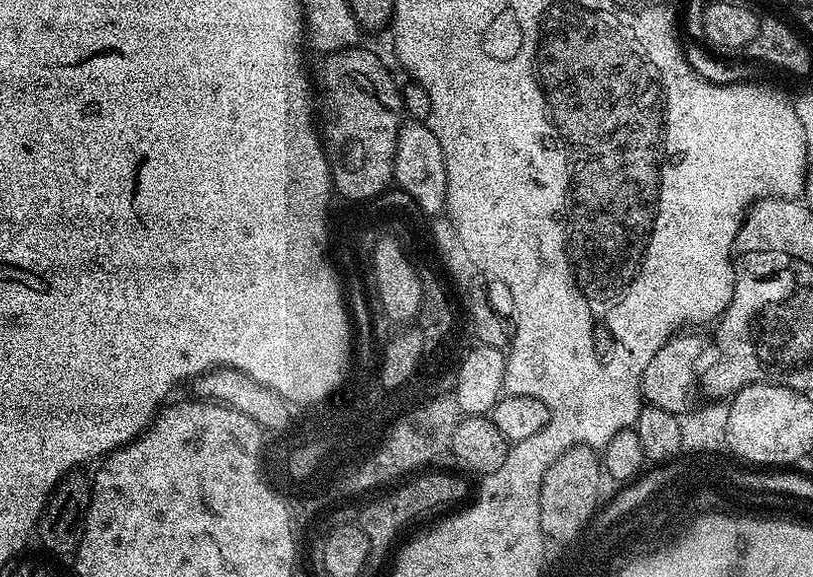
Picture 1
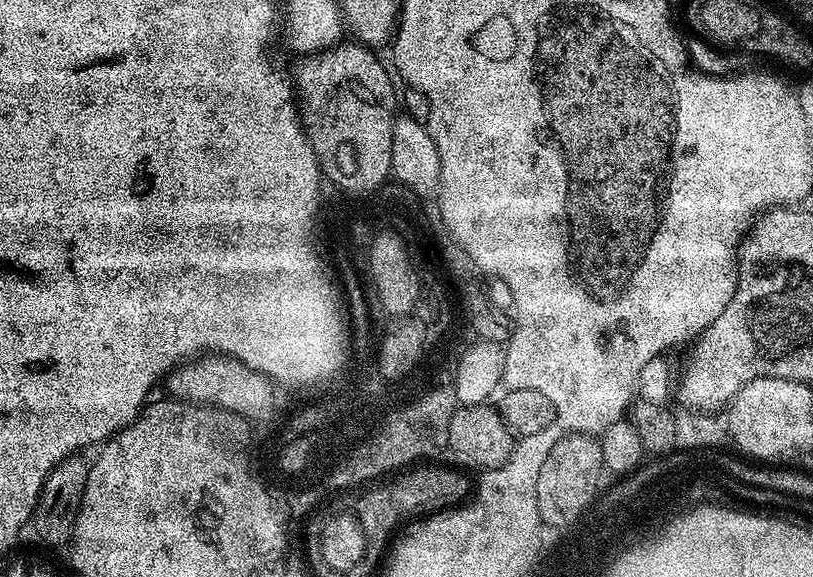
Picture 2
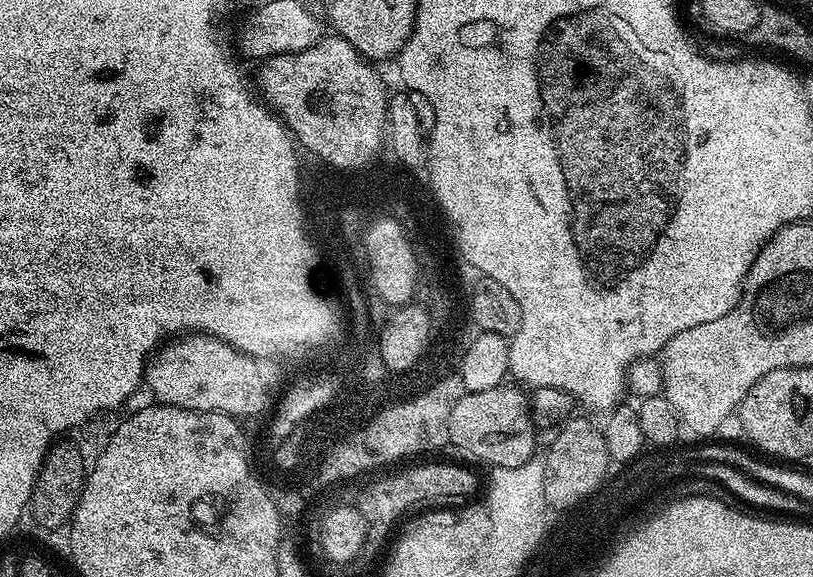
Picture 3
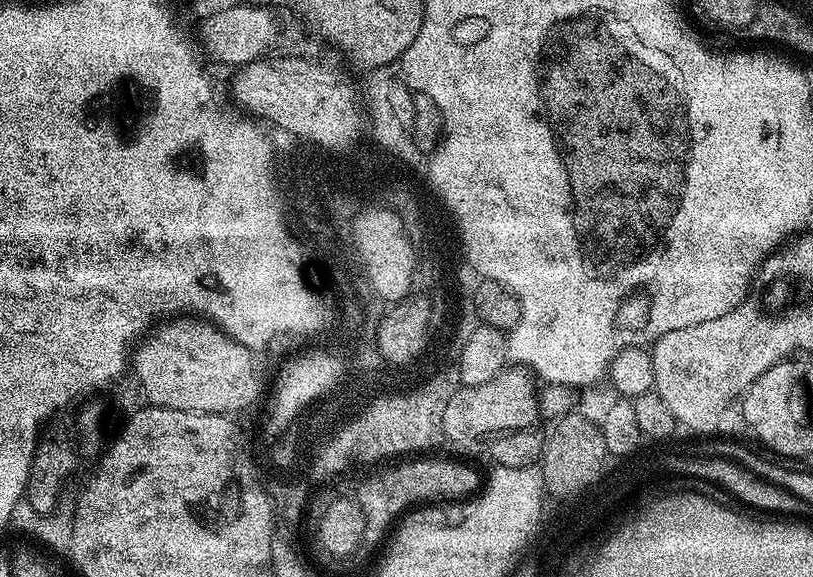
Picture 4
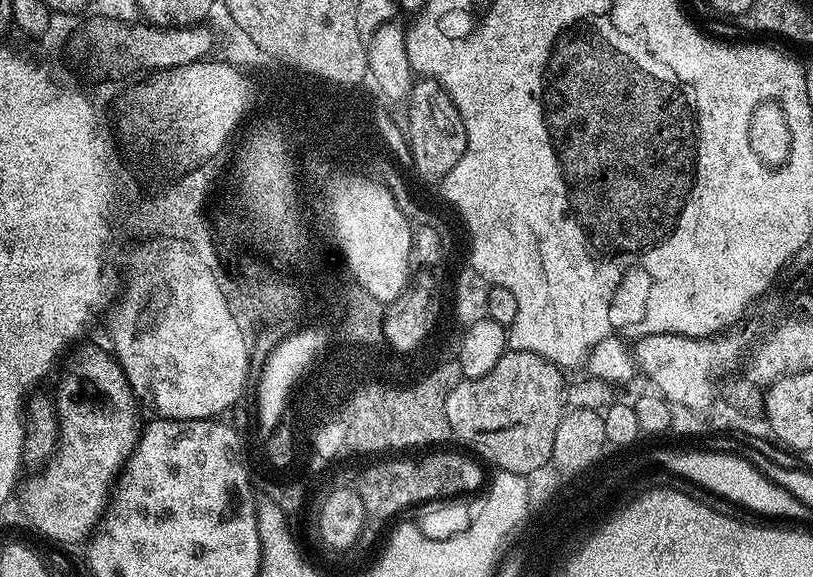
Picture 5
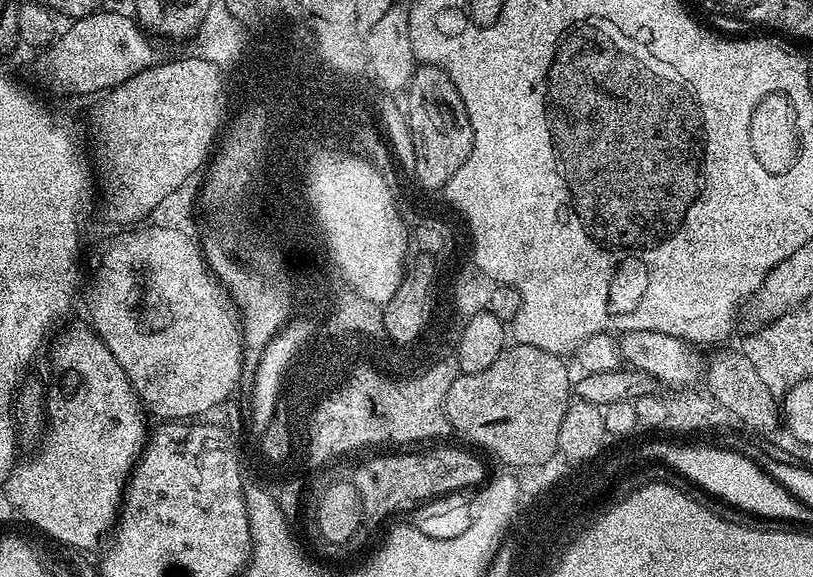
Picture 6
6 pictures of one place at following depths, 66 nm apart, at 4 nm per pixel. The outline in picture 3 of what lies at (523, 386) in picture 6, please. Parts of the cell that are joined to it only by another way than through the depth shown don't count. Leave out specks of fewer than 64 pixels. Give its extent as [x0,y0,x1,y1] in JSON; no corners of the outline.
[453,383,538,468]

